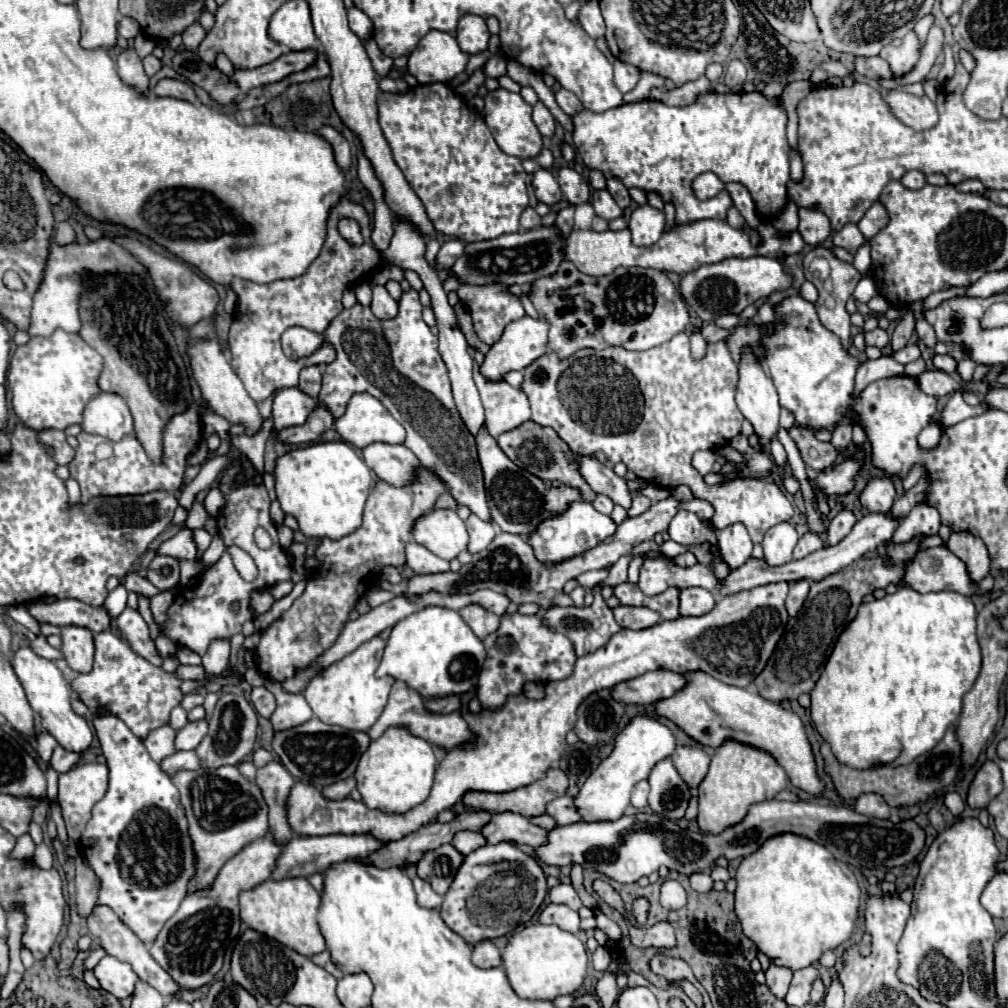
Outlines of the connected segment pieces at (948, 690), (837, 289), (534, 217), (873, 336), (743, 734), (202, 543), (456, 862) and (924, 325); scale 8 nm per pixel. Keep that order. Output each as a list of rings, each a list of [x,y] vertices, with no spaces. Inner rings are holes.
[[[902,585],[894,594],[886,594],[882,600],[862,604],[856,618],[838,636],[836,646],[834,646],[834,650],[832,650],[832,654],[830,654],[826,666],[824,666],[824,672],[822,672],[820,680],[816,682],[816,688],[810,692],[812,722],[814,722],[816,730],[820,732],[820,736],[830,744],[830,748],[832,748],[832,752],[834,752],[834,756],[840,764],[846,764],[846,766],[858,768],[858,770],[878,768],[880,764],[894,764],[894,766],[910,764],[920,754],[932,750],[944,738],[946,730],[956,724],[960,710],[962,710],[962,698],[974,686],[974,680],[980,672],[980,662],[982,662],[982,656],[980,656],[978,640],[976,640],[976,608],[974,608],[974,604],[970,602],[968,596],[962,596],[962,594],[956,594],[956,592],[920,594],[920,592],[914,592],[912,588]]]
[[[816,246],[816,248],[812,248],[812,250],[804,256],[804,274],[806,274],[806,278],[808,278],[808,280],[818,288],[818,292],[820,292],[820,298],[818,298],[818,302],[816,302],[816,310],[818,310],[818,316],[820,316],[822,326],[828,328],[830,332],[834,332],[836,336],[840,336],[842,344],[846,344],[846,348],[848,348],[848,346],[850,346],[850,328],[852,328],[852,324],[850,324],[850,314],[846,312],[844,304],[846,304],[846,300],[852,296],[852,292],[854,292],[856,284],[860,282],[860,278],[872,276],[872,272],[862,274],[862,272],[858,272],[852,264],[846,264],[846,262],[838,260],[830,250],[826,250],[826,248],[822,248],[822,246]],[[814,258],[826,258],[826,260],[830,262],[832,274],[830,274],[830,278],[828,278],[826,282],[824,282],[824,280],[818,280],[818,278],[814,278],[814,276],[810,274],[808,266],[810,266],[810,262],[812,262]]]
[[[526,208],[522,212],[522,218],[520,218],[520,224],[522,224],[522,230],[532,230],[532,228],[538,228],[540,226],[540,216],[536,214],[534,208]]]
[[[876,328],[876,330],[872,330],[872,332],[866,332],[864,336],[866,336],[866,344],[868,344],[868,346],[884,348],[884,346],[890,342],[890,336],[888,336],[886,330],[882,330],[882,328]]]
[[[702,670],[686,672],[686,684],[670,698],[660,698],[654,702],[658,716],[672,720],[686,736],[694,742],[710,748],[718,748],[724,740],[736,740],[740,744],[768,752],[788,774],[794,786],[808,794],[820,794],[824,784],[816,776],[814,754],[806,738],[802,720],[782,704],[764,700],[752,688],[738,688],[724,684]]]
[[[200,528],[200,530],[194,530],[194,542],[196,542],[196,550],[198,550],[198,558],[204,554],[204,550],[208,548],[208,544],[210,544],[210,540],[212,540],[212,536],[204,530],[204,528]]]
[[[444,844],[434,852],[426,852],[426,856],[418,862],[418,876],[430,882],[434,892],[444,896],[462,862],[464,856],[452,844]]]
[[[922,318],[922,320],[918,320],[916,322],[916,332],[918,332],[918,338],[926,344],[926,346],[930,346],[930,348],[934,348],[936,346],[936,332],[934,332],[934,328]]]

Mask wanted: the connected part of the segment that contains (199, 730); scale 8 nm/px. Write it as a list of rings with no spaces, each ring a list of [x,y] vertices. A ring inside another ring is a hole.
[[[208,720],[188,722],[176,734],[176,748],[178,750],[194,750],[200,744],[200,740],[206,736],[206,732],[208,732]]]

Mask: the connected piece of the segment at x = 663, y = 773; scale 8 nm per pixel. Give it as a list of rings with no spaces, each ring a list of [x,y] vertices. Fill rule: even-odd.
[[[664,758],[654,766],[650,772],[650,796],[648,804],[650,808],[668,820],[680,820],[686,812],[688,800],[692,796],[690,788],[686,788],[686,782],[678,776],[678,770],[674,768],[670,758]]]

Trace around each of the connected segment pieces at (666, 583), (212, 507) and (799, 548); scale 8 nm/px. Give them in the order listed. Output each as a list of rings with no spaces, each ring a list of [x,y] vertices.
[[[660,550],[648,552],[640,566],[638,588],[648,596],[660,594],[668,588],[692,588],[700,586],[706,590],[714,590],[718,586],[718,578],[714,570],[704,564],[694,564],[690,568],[678,566],[672,558],[664,556]]]
[[[218,487],[210,488],[210,492],[208,492],[206,498],[204,498],[204,508],[208,510],[208,514],[211,516],[218,516],[220,510],[222,510],[222,506],[224,506],[224,496],[222,496],[222,492],[218,490]]]
[[[806,532],[806,534],[798,540],[798,544],[796,544],[796,548],[794,548],[794,558],[800,560],[800,558],[816,552],[816,550],[822,548],[822,546],[824,546],[824,542],[822,542],[822,538],[820,538],[818,534]]]

